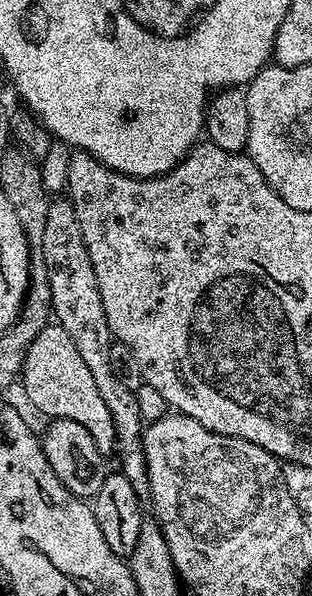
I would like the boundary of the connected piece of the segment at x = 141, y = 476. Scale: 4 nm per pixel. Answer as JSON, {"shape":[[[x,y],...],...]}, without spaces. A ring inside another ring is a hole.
{"shape":[[[56,196],[49,201],[46,228],[43,229],[42,253],[50,280],[51,313],[55,321],[62,328],[66,328],[66,332],[70,332],[70,340],[74,340],[74,348],[78,348],[86,368],[90,368],[90,376],[94,376],[94,384],[102,396],[103,403],[106,404],[106,412],[110,412],[116,437],[114,458],[120,461],[119,473],[126,476],[126,480],[141,500],[147,499],[148,461],[144,455],[142,441],[145,421],[140,415],[135,389],[129,383],[123,382],[110,368],[114,339],[110,332],[110,324],[106,324],[106,308],[102,308],[98,276],[94,276],[94,264],[90,264],[90,252],[86,252],[86,240],[82,240],[78,216],[67,197]]]}

